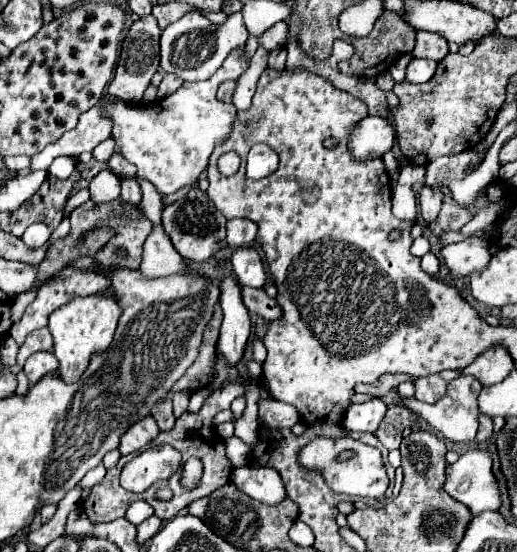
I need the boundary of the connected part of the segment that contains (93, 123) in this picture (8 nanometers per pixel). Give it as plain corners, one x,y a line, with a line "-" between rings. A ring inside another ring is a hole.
100,103
82,113
78,125
64,133
54,145
48,145
42,153
30,157
30,169
48,169
52,159
60,155
80,155
92,151
98,143
110,137
110,121
100,115

